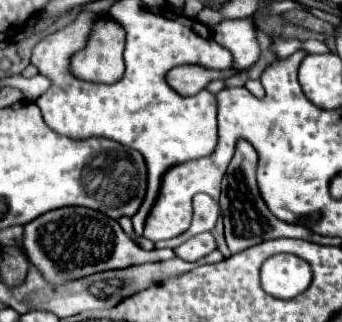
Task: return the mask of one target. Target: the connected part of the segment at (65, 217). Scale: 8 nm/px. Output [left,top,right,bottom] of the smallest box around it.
[24,207,176,283]

